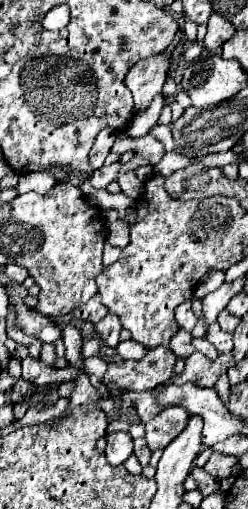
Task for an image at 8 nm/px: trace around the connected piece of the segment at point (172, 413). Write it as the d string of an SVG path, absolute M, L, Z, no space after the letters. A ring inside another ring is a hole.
M171 406L165 408L161 414L157 414L155 418L151 418L145 424L145 442L151 450L157 448L165 448L187 424L189 420L189 412L181 406Z

